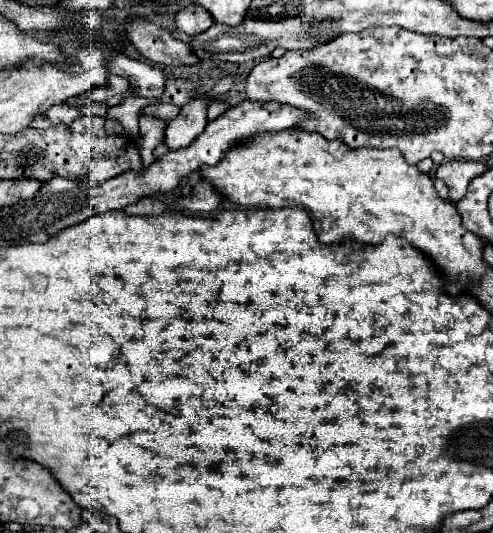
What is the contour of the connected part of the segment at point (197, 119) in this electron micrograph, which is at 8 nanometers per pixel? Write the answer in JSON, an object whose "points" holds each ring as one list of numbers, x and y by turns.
{"points":[[193,99,181,107,181,113,167,125,165,129,165,145,169,151,185,149,195,141,199,133,203,133,207,125,207,103,201,99]]}

